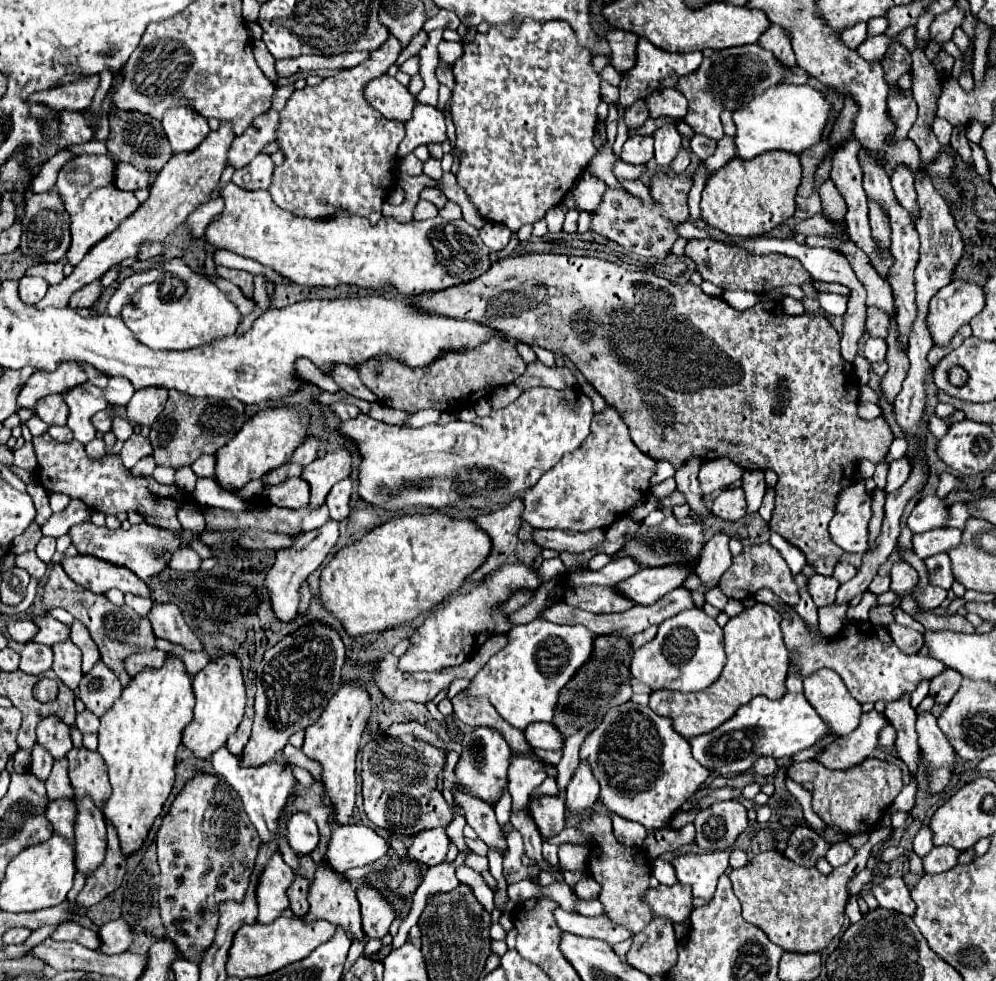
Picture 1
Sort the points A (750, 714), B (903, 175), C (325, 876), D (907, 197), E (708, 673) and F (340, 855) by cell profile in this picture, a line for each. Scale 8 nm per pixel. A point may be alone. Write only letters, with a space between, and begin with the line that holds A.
A
B D
C
E
F

